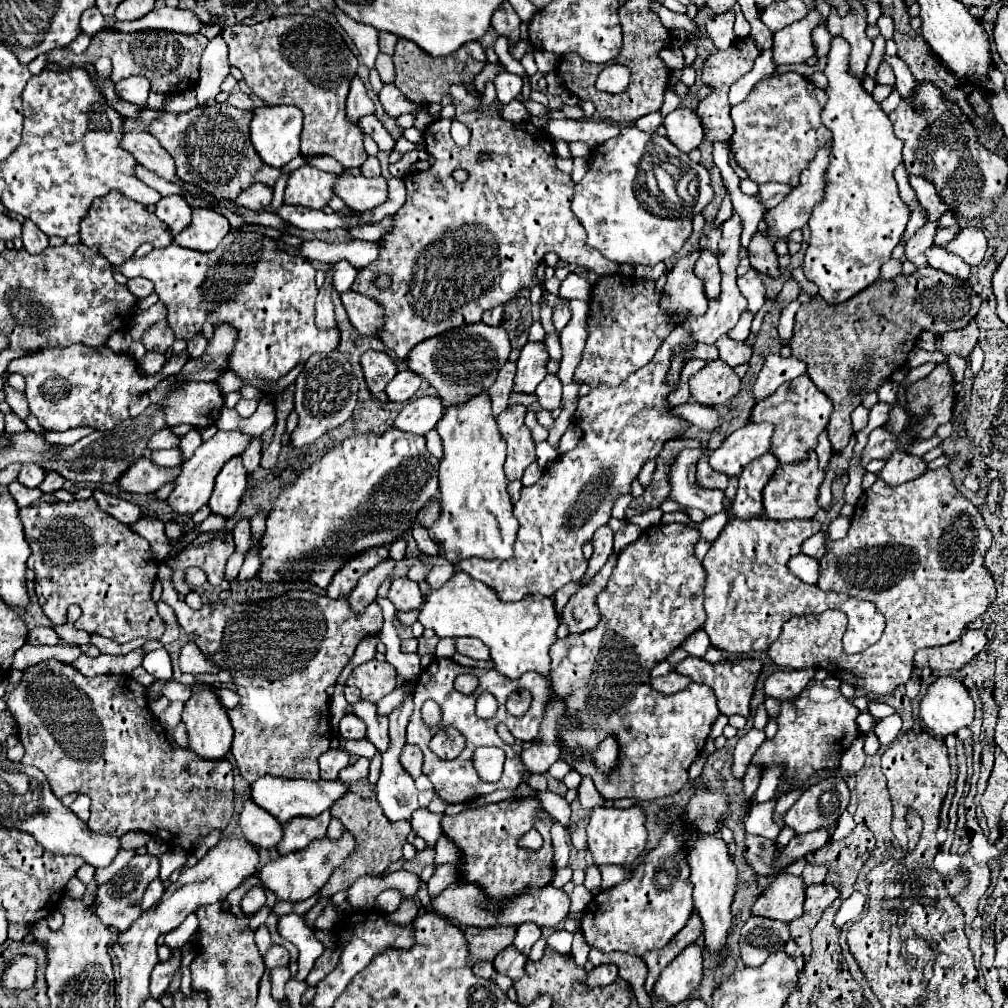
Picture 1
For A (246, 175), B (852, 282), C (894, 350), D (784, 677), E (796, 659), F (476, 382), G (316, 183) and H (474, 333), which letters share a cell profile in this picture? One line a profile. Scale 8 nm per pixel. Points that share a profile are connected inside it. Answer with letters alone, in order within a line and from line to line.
A
B
C
D
E
F H
G

